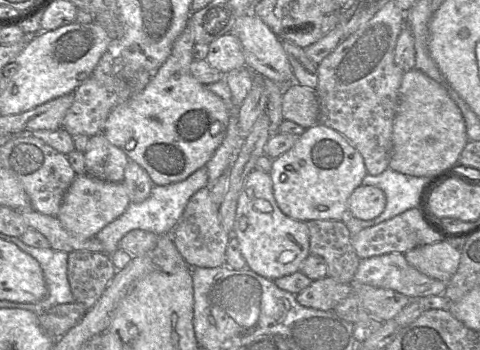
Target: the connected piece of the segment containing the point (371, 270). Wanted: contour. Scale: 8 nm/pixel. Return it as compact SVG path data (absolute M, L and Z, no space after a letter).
M402 253L361 259L354 284L392 289L409 298L442 295L447 283L430 278L411 266Z

